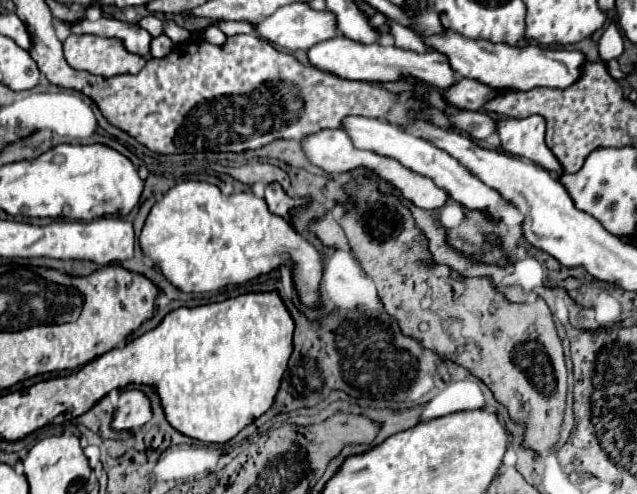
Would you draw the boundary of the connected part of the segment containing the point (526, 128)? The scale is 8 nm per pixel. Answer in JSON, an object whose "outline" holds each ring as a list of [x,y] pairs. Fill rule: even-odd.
{"outline":[[[529,116],[529,118],[505,118],[497,122],[497,134],[501,138],[501,146],[505,152],[521,158],[529,158],[537,162],[541,168],[549,172],[561,174],[563,168],[549,152],[545,144],[545,118],[543,116]]]}

